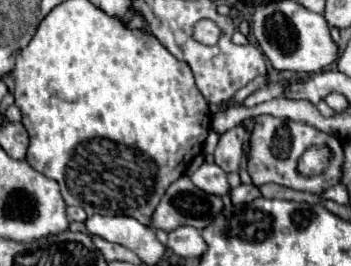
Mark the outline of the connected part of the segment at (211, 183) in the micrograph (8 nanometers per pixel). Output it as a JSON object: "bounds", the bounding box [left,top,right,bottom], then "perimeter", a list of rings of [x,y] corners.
{"bounds":[190,163,230,195],"perimeter":[[[202,163],[198,171],[190,175],[192,183],[212,195],[226,195],[230,191],[230,185],[226,181],[226,173],[216,163]]]}

